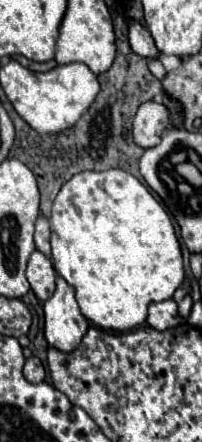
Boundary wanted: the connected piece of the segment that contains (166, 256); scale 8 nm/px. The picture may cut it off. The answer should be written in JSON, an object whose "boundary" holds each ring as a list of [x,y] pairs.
{"boundary":[[[125,170],[75,174],[61,186],[53,200],[49,224],[55,270],[75,288],[83,316],[97,328],[123,332],[141,326],[147,318],[147,306],[169,300],[185,278],[181,248],[169,214],[153,198],[149,188]]]}

